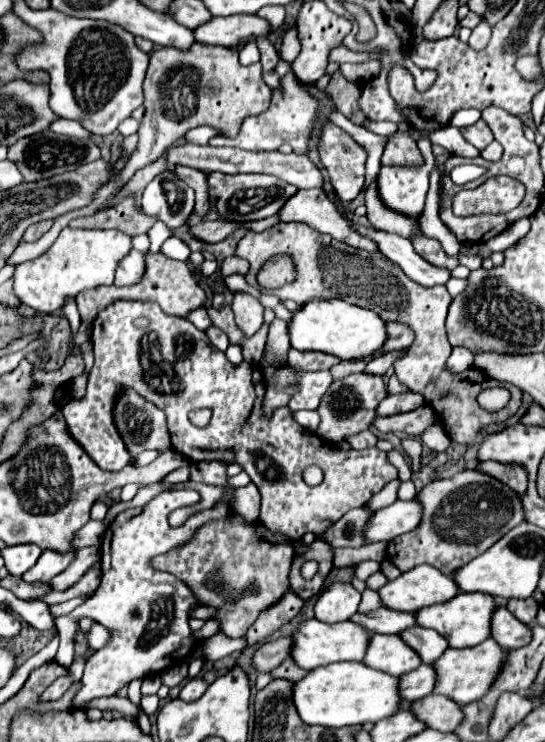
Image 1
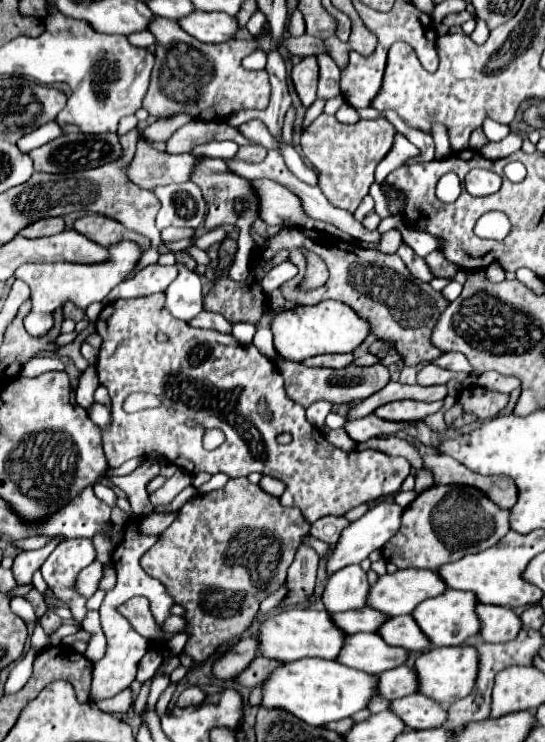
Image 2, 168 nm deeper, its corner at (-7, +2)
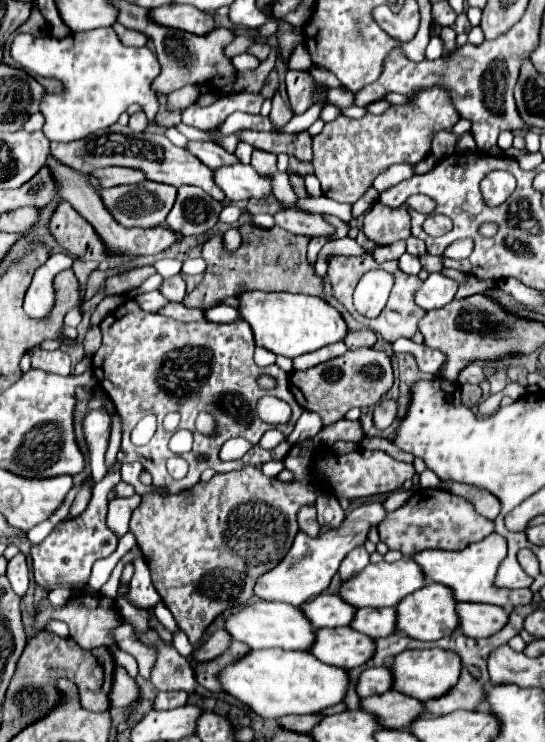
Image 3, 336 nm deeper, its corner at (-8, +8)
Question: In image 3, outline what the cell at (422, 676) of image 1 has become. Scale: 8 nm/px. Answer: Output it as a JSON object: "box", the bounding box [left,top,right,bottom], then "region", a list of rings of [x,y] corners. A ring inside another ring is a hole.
{"box":[357,668,391,698],"region":[[[367,668],[361,672],[357,680],[357,694],[359,698],[367,698],[373,694],[383,694],[391,690],[391,672],[389,668]]]}

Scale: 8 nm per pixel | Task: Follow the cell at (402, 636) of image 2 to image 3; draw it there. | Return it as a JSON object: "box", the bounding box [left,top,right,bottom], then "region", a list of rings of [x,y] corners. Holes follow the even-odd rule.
{"box":[349,608,395,640],"region":[[[357,608],[349,626],[373,640],[389,636],[395,632],[395,608]]]}

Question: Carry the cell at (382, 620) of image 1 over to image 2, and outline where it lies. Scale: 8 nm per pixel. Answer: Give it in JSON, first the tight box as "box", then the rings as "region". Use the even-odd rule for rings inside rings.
{"box":[330,606,390,634],"region":[[[370,606],[360,608],[360,610],[348,610],[342,614],[330,614],[334,616],[334,622],[346,630],[346,634],[356,634],[356,632],[378,632],[378,628],[390,618]]]}

